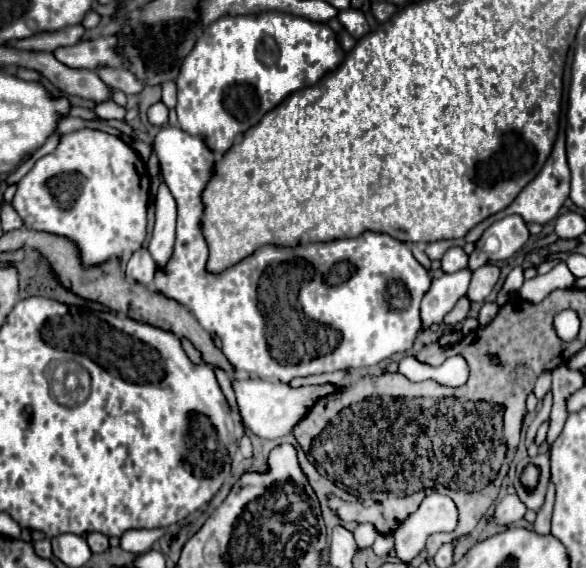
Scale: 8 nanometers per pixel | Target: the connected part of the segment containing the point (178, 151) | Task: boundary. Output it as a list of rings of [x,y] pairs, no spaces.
[[[164,127],[154,141],[154,149],[156,155],[160,159],[162,171],[164,171],[164,179],[166,185],[170,187],[176,203],[178,203],[178,225],[176,225],[176,245],[174,245],[174,255],[170,259],[170,263],[164,269],[156,271],[154,277],[154,287],[176,299],[178,303],[182,303],[184,307],[188,307],[188,311],[194,313],[194,317],[200,321],[200,325],[208,331],[208,333],[216,333],[222,339],[222,353],[226,355],[226,359],[232,363],[234,371],[244,371],[250,377],[260,377],[260,379],[276,379],[280,383],[290,383],[294,377],[308,377],[308,375],[320,375],[320,373],[332,373],[332,371],[346,371],[346,369],[354,369],[354,367],[370,367],[376,365],[396,353],[404,353],[410,351],[418,331],[420,331],[420,299],[422,295],[428,291],[432,277],[428,275],[428,271],[414,259],[412,251],[408,249],[406,243],[400,243],[396,239],[392,239],[390,235],[382,235],[382,233],[362,233],[356,239],[338,239],[338,241],[330,241],[330,243],[308,243],[308,245],[298,245],[298,247],[260,247],[254,255],[250,255],[248,259],[240,261],[238,265],[226,269],[222,275],[214,277],[206,273],[206,259],[208,259],[208,245],[202,237],[200,231],[200,215],[202,215],[202,203],[200,203],[200,191],[206,187],[210,175],[212,175],[212,167],[214,167],[214,155],[212,151],[204,145],[204,141],[200,137],[192,137],[188,133],[184,133],[178,127]]]

